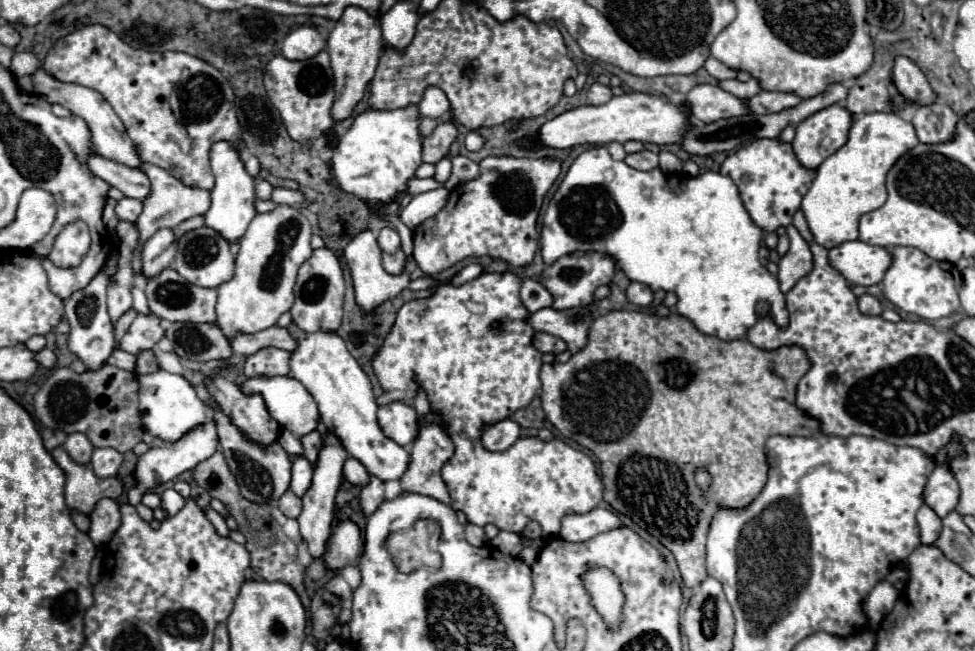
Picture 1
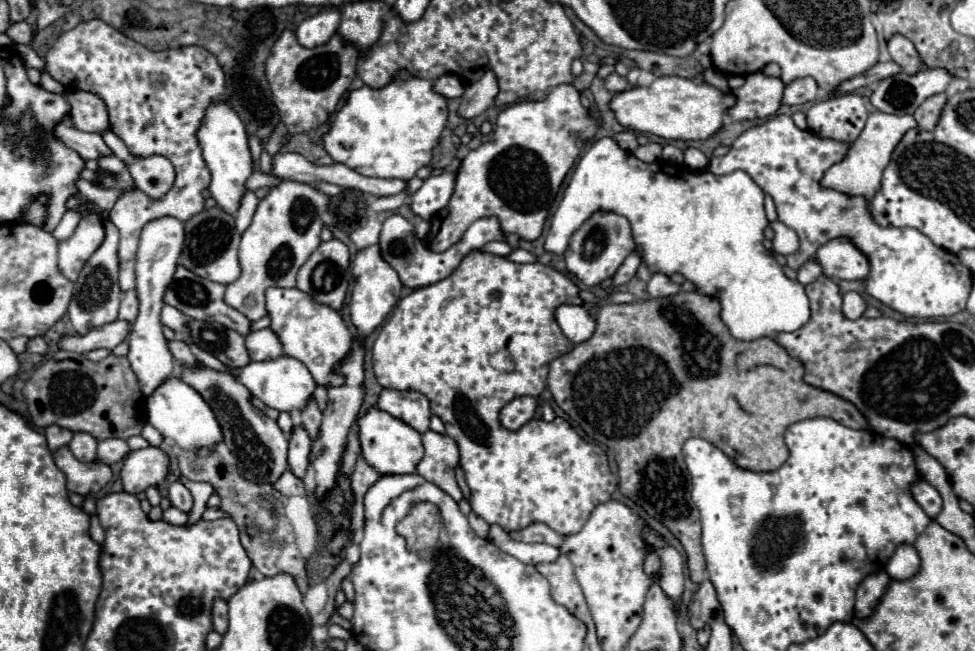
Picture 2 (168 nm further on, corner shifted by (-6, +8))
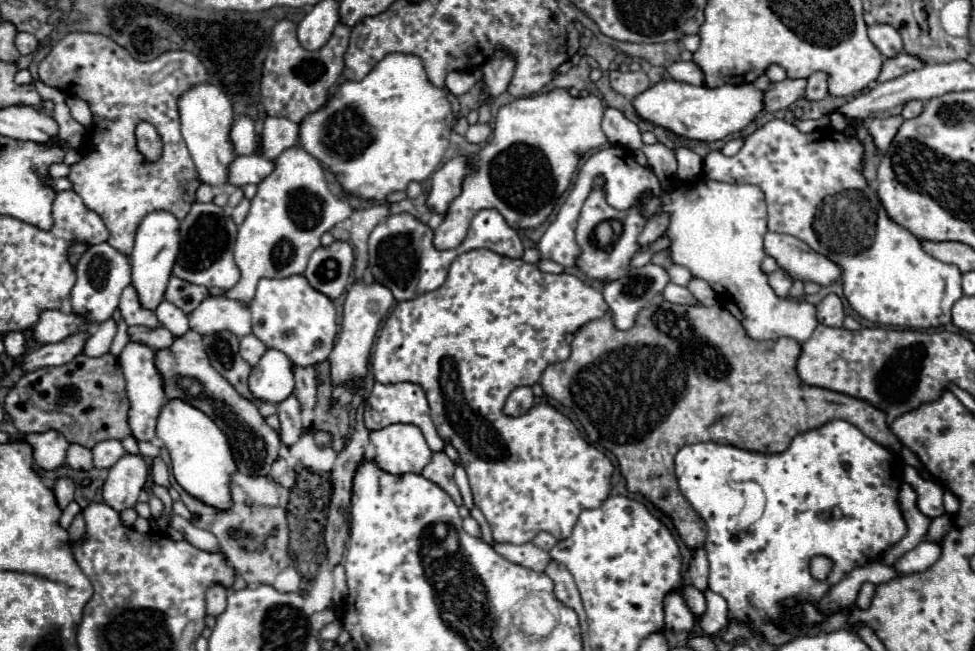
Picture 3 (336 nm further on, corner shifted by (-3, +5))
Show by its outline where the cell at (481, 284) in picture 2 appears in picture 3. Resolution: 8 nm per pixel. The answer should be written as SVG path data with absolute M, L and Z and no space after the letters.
M473 249L469 253L459 255L451 263L447 281L439 289L435 289L431 293L425 293L425 295L419 295L413 301L397 303L395 309L391 311L391 315L387 317L383 329L381 329L379 339L376 339L372 352L372 373L375 381L381 381L385 385L389 385L393 381L411 381L411 383L417 383L425 391L429 407L431 407L431 419L435 423L435 429L445 441L449 441L457 449L459 459L463 461L463 467L465 467L469 483L471 483L475 505L481 509L481 513L485 515L487 523L491 525L493 539L497 543L529 543L541 531L553 533L557 539L565 539L573 531L573 525L575 525L575 521L577 521L577 517L579 517L579 513L583 509L595 509L609 497L613 463L601 451L597 451L593 445L589 445L581 437L579 429L571 423L569 417L565 417L563 413L553 409L549 403L541 403L537 407L531 407L527 413L523 413L519 417L507 417L505 411L503 411L505 399L509 397L509 393L513 389L517 389L521 385L533 385L535 381L539 381L539 377L541 377L541 373L545 371L547 365L565 361L569 357L571 349L569 349L569 345L565 341L567 331L575 333L581 325L585 325L585 321L603 317L605 313L607 313L607 305L605 305L605 299L601 297L601 291L585 285L575 275L569 275L569 273L561 273L561 275L543 273L543 271L537 269L537 265L525 263L521 259L501 257L501 255L497 255L497 253L493 253L489 249Z

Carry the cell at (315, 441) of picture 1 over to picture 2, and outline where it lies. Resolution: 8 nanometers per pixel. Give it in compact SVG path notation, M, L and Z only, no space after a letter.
M312 398L312 400L308 402L308 406L302 410L300 420L302 420L302 426L304 426L304 430L308 432L308 436L310 436L310 438L316 438L316 436L318 436L318 430L320 430L320 424L322 424L322 412L318 410L314 398Z

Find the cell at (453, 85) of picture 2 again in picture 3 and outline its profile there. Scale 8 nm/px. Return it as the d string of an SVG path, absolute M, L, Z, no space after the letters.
M475 69L471 73L465 71L451 71L445 79L445 85L451 89L453 95L463 95L467 93L477 81L481 79L481 69Z

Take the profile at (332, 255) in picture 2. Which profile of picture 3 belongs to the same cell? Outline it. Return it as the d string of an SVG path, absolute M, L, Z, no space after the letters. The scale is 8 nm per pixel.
M335 241L329 247L313 251L305 269L307 281L329 299L337 299L345 287L353 267L353 247L347 241Z

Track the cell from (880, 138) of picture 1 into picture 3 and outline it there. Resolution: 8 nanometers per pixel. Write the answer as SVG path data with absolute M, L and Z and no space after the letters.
M893 115L893 117L885 117L885 119L873 119L869 125L869 133L873 135L875 145L879 147L881 153L885 153L885 149L891 145L897 129L901 127L903 117L901 115Z

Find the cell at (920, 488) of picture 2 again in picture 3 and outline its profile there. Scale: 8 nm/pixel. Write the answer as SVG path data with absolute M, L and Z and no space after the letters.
M905 467L903 471L903 481L907 481L909 485L913 485L917 489L917 507L921 509L921 513L925 513L927 517L939 517L945 513L943 507L943 487L935 481L927 481L923 479L917 469L913 467Z

